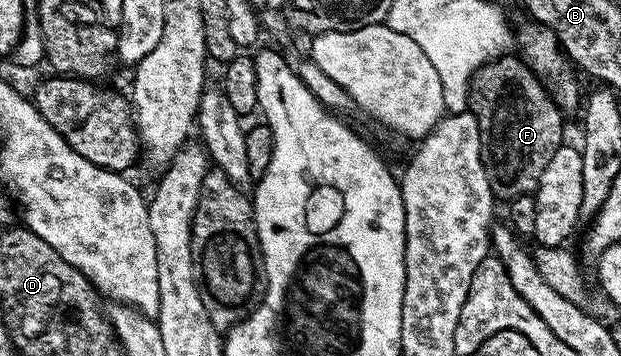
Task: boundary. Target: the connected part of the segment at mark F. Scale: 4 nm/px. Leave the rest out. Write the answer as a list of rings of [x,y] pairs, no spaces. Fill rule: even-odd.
[[[518,55],[497,57],[470,77],[468,111],[480,127],[484,171],[499,202],[509,203],[520,195],[533,194],[544,175],[544,167],[548,167],[548,159],[563,144],[563,110],[542,85],[543,78]]]

